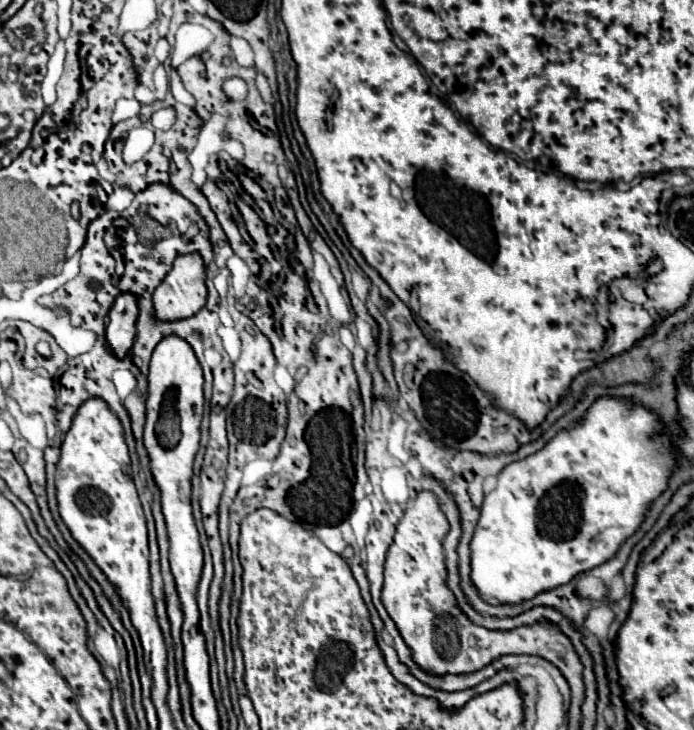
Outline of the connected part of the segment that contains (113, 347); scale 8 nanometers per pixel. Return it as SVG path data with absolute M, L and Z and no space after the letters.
M122 293L116 299L114 307L110 309L108 317L110 321L106 325L106 345L118 359L124 359L136 335L136 327L134 327L138 317L136 299L130 297L130 293Z

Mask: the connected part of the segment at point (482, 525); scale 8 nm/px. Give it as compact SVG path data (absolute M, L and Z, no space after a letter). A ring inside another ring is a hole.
M602 397L598 399L584 415L584 419L568 429L568 431L560 431L542 451L538 451L536 455L530 455L526 457L524 461L518 461L518 463L510 463L506 469L502 469L502 473L498 475L498 485L494 491L490 491L486 497L484 497L484 505L482 505L482 511L480 511L480 519L478 519L478 525L476 525L476 531L474 531L474 537L470 541L470 579L472 579L472 585L478 589L478 595L488 601L488 603L494 603L494 605L516 605L516 603L522 603L522 601L528 601L544 591L550 591L550 589L556 589L560 585L566 585L568 581L572 581L578 573L584 573L584 571L590 571L602 563L606 563L608 559L612 559L616 555L616 551L620 549L622 541L626 537L630 537L642 523L644 519L644 513L648 509L648 505L666 489L668 485L668 477L670 477L670 471L676 463L676 457L674 453L670 453L670 447L664 443L668 437L650 437L652 433L656 433L658 429L662 429L662 425L658 423L656 415L644 407L634 407L630 405L626 399L614 399L614 397Z

